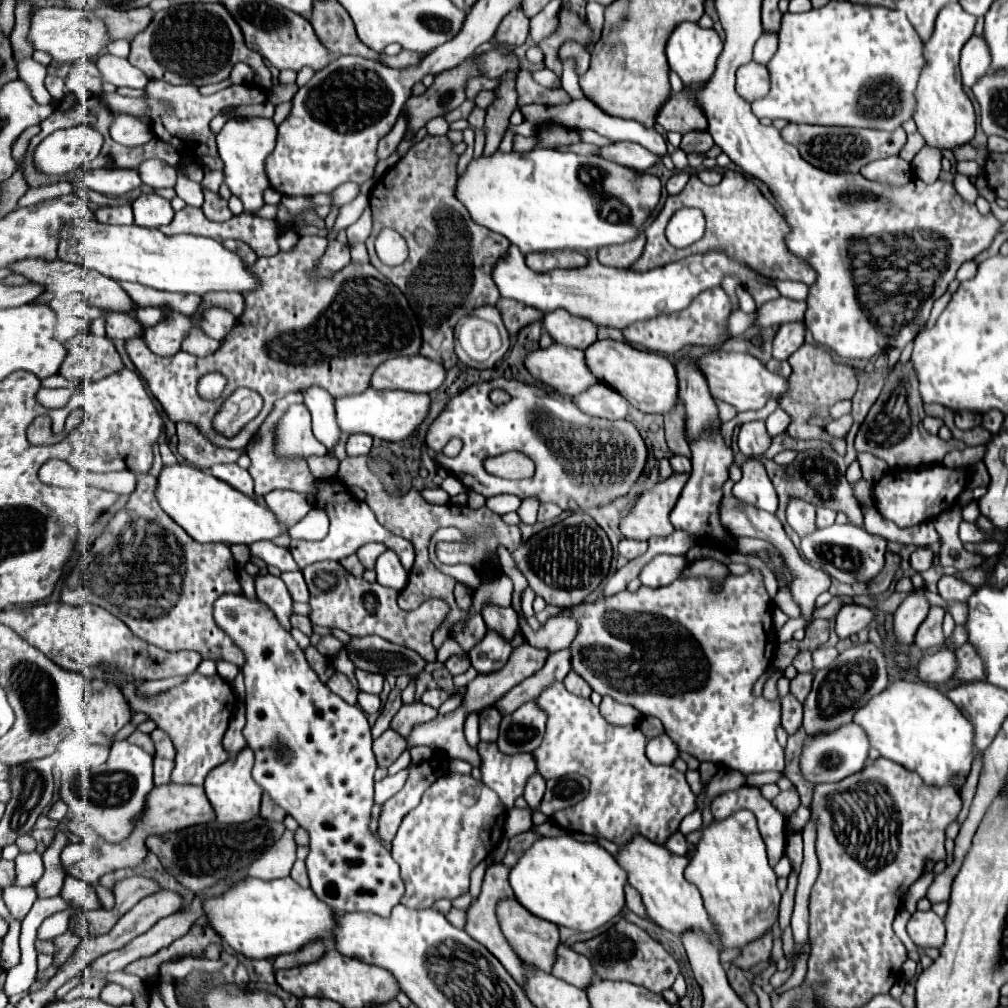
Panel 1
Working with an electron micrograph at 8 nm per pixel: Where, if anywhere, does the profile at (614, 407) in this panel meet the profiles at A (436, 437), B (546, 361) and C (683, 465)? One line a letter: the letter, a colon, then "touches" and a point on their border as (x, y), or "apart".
A: touches (595, 416)
B: touches (586, 388)
C: apart

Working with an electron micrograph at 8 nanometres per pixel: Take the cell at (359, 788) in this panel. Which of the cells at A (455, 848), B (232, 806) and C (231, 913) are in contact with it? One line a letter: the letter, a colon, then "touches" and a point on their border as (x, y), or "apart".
A: touches (400, 873)
B: touches (253, 767)
C: touches (323, 900)

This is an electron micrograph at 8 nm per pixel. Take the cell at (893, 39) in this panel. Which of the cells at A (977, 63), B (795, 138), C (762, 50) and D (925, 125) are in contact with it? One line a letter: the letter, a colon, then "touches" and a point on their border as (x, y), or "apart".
A: apart
B: touches (844, 126)
C: touches (776, 49)
D: touches (917, 79)

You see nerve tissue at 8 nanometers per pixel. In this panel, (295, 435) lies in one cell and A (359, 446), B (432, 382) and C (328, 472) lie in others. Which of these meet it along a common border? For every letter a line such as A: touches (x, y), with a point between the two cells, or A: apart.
A: apart
B: apart
C: touches (316, 456)

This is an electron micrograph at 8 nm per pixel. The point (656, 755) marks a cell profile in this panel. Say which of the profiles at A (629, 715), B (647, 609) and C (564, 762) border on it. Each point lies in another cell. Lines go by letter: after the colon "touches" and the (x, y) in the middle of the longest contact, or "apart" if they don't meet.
A: apart
B: touches (673, 741)
C: touches (650, 760)

